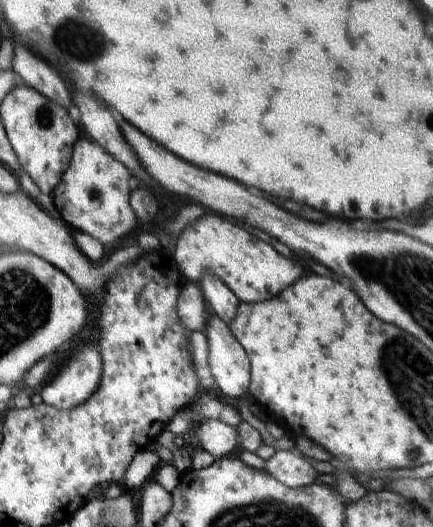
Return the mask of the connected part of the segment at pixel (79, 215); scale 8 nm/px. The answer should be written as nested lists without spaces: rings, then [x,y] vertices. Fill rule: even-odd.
[[[80,137],[72,148],[70,168],[65,169],[61,183],[50,196],[61,218],[71,228],[89,234],[106,246],[128,236],[138,224],[129,201],[132,178],[128,168],[114,160],[96,141]]]

